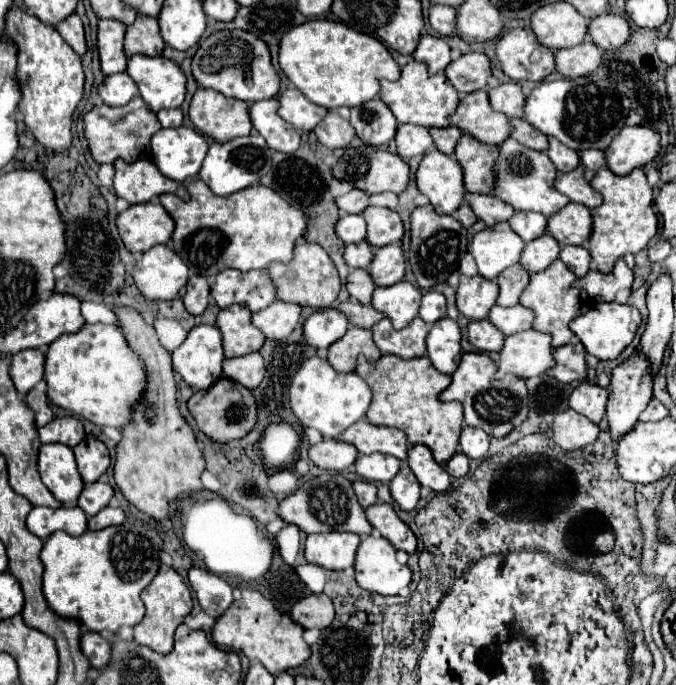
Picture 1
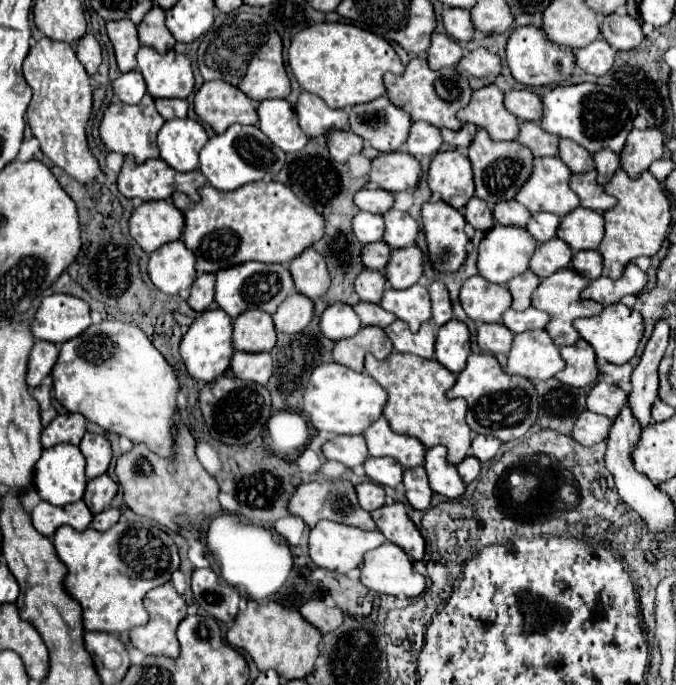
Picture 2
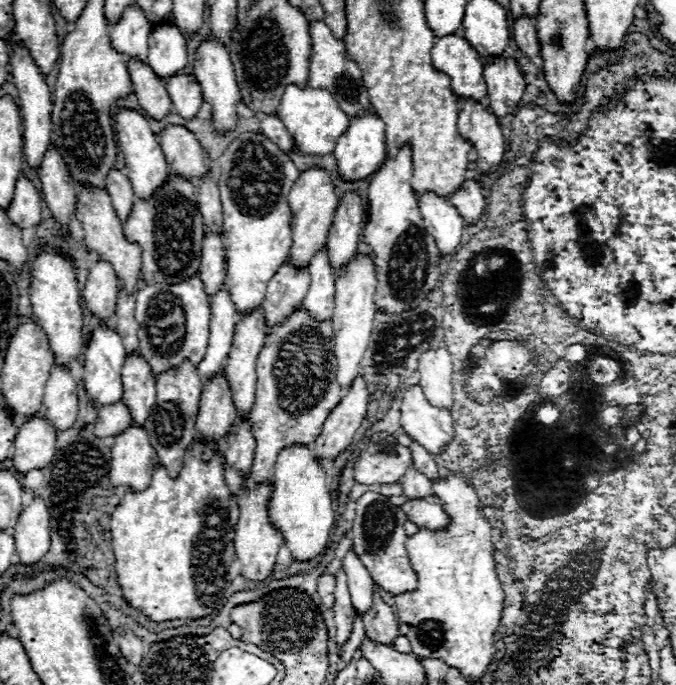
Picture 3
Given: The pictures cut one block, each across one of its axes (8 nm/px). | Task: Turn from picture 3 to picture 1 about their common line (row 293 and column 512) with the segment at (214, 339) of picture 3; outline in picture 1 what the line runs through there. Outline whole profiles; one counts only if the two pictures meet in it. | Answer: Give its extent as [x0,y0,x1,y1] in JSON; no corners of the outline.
[510,212,548,242]

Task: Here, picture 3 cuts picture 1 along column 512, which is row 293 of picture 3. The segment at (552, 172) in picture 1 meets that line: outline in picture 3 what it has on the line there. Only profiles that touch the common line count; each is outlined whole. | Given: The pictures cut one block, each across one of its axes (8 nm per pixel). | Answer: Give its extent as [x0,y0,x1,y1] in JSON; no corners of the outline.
[136,272,210,378]

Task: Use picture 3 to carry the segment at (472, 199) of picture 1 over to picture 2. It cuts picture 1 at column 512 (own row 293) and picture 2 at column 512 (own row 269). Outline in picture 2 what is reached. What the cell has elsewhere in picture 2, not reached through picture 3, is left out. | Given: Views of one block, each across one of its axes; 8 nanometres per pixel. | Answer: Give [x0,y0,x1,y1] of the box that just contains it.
[494,200,530,226]

